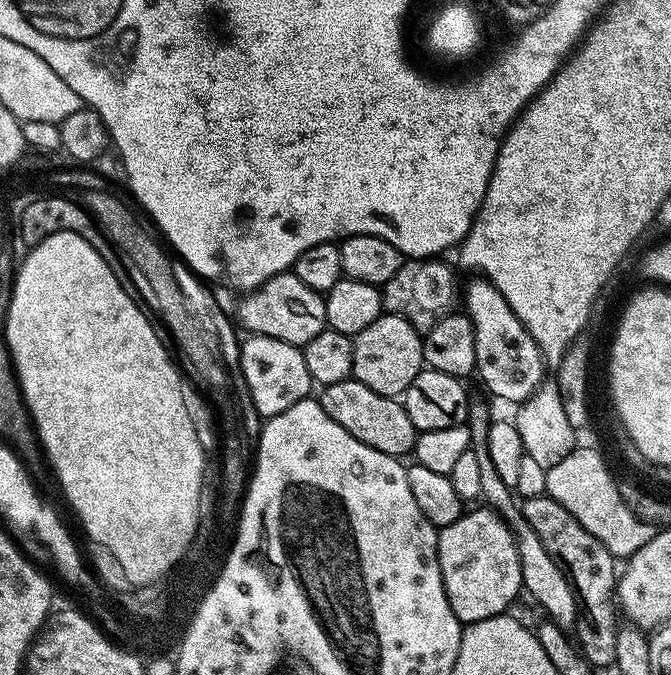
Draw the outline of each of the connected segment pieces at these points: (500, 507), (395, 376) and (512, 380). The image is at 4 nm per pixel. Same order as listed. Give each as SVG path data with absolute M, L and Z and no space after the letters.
M473 403L469 407L467 425L472 435L472 448L475 449L478 456L483 503L493 512L497 512L506 522L510 534L514 534L514 542L518 546L518 562L522 566L523 591L529 592L540 603L540 608L544 611L543 615L547 619L553 620L557 626L565 630L575 629L578 601L575 592L572 591L572 585L568 582L568 575L565 574L558 561L548 553L542 538L538 538L538 534L534 534L534 526L530 526L530 522L526 522L526 518L520 513L514 489L506 486L506 482L502 482L498 470L494 470L494 462L490 462L490 450L488 449L490 414L487 405L482 404Z
M381 314L366 330L352 337L354 346L354 366L351 379L370 386L383 396L403 397L405 390L414 382L424 363L424 342L421 333L416 331L406 318Z
M476 278L468 284L468 289L462 292L462 308L474 326L474 354L476 355L475 375L480 376L482 383L488 387L489 397L509 399L516 405L521 405L533 396L546 379L546 361L538 350L534 338L518 322L514 310L502 298L489 280Z

